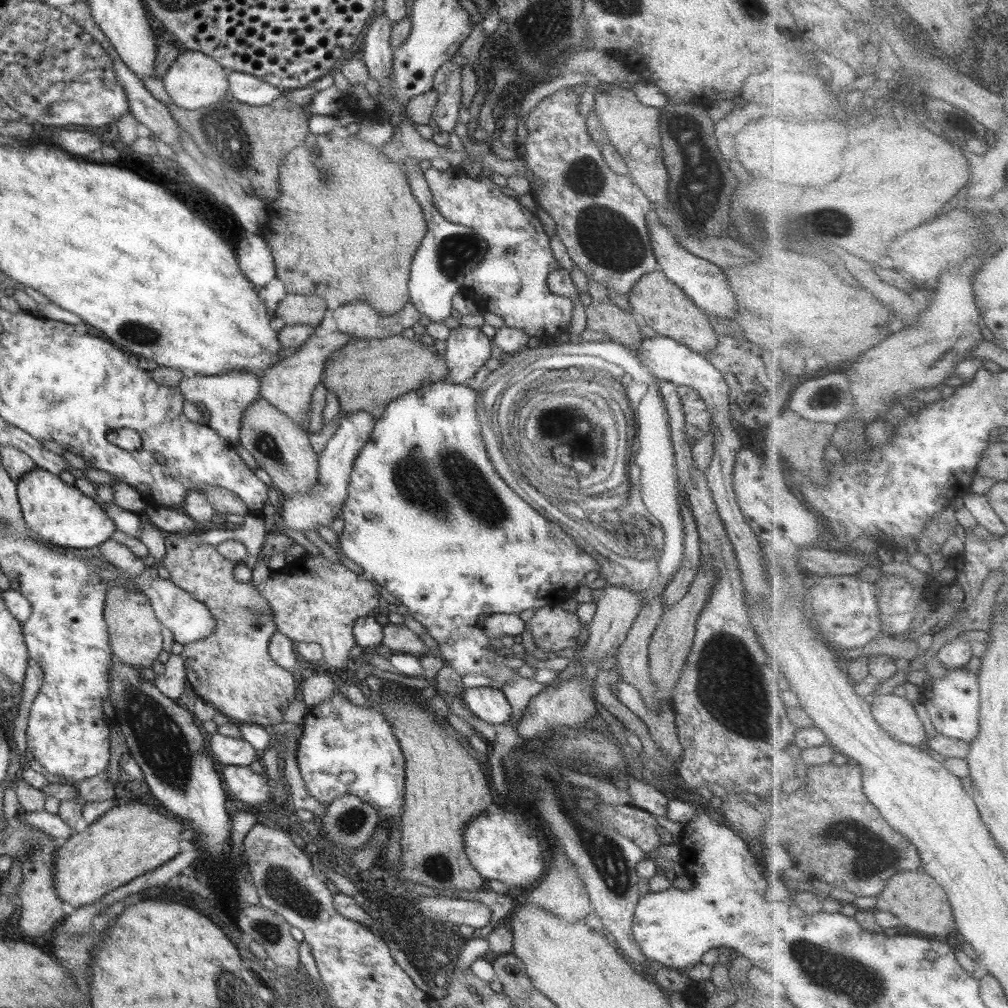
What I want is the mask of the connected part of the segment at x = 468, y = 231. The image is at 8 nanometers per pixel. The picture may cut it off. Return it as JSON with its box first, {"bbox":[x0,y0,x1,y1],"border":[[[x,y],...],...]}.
{"bbox":[402,159,488,323],"border":[[[406,159],[402,166],[407,170],[407,182],[427,221],[426,237],[416,249],[411,262],[408,281],[409,302],[416,307],[416,311],[420,312],[421,316],[430,317],[430,322],[444,323],[446,317],[452,312],[452,298],[463,286],[466,273],[485,257],[488,245],[472,228],[454,224],[444,219],[438,212],[438,209],[434,207],[432,192],[428,189],[420,162]]]}

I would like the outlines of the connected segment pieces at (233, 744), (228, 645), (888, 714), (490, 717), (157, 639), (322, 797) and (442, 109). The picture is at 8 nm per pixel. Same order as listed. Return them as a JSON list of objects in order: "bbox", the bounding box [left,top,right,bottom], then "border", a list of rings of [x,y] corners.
[{"bbox":[210,733,257,766],"border":[[[218,733],[210,738],[210,752],[225,765],[250,766],[257,759],[256,749],[242,737],[232,738]]]},{"bbox":[150,532,298,728],"border":[[[195,532],[167,533],[165,545],[164,556],[150,563],[164,566],[169,579],[203,602],[215,618],[212,635],[184,645],[181,653],[187,681],[196,696],[210,702],[237,724],[251,723],[268,728],[284,722],[286,709],[297,700],[298,686],[293,673],[276,664],[267,651],[277,628],[259,588],[251,581],[236,581],[232,574],[233,562],[220,555],[215,546],[202,542]]]},{"bbox":[873,693,928,746],"border":[[[895,693],[877,695],[873,702],[873,712],[894,738],[914,746],[926,746],[928,730],[916,712],[916,706],[905,696]]]},{"bbox":[460,686,512,726],"border":[[[489,686],[465,688],[460,698],[474,716],[487,724],[496,726],[510,721],[512,717],[509,701],[499,689]]]},{"bbox":[103,586,165,670],"border":[[[112,586],[105,596],[103,617],[107,622],[113,657],[134,669],[150,670],[153,662],[158,660],[160,652],[164,651],[161,632],[165,627],[155,615],[150,599],[140,590]]]},{"bbox":[296,691,405,835],"border":[[[338,691],[334,692],[334,695],[330,696],[328,700],[322,701],[322,703],[315,705],[312,708],[307,710],[307,713],[304,716],[301,724],[301,735],[297,739],[297,753],[296,760],[297,765],[300,769],[300,775],[304,780],[304,785],[306,785],[306,791],[308,791],[308,795],[316,798],[322,804],[328,806],[335,798],[345,795],[353,795],[358,797],[360,800],[363,800],[366,804],[371,804],[372,808],[377,810],[379,821],[377,822],[377,826],[379,828],[383,828],[383,830],[387,830],[388,835],[391,833],[391,829],[401,823],[401,814],[403,813],[403,804],[404,804],[404,788],[405,788],[405,760],[402,749],[396,740],[396,737],[393,733],[393,728],[390,723],[386,722],[386,718],[380,712],[380,708],[377,706],[375,708],[370,707],[358,707],[354,705],[354,703],[348,701],[342,693],[338,693]]]},{"bbox":[431,60,462,133],"border":[[[451,60],[445,62],[434,75],[433,89],[438,93],[438,102],[433,107],[431,119],[442,131],[451,133],[456,126],[461,103],[462,67]]]}]

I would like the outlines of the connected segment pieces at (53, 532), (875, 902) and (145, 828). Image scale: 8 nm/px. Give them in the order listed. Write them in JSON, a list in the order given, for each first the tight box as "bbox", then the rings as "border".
[{"bbox":[17,467,117,550],"border":[[[39,467],[17,482],[17,497],[29,530],[41,540],[56,546],[93,550],[110,539],[117,529],[102,504],[84,495],[78,487],[64,483],[59,476]]]},{"bbox":[854,870,958,936],"border":[[[924,870],[918,872],[900,872],[898,876],[893,876],[894,880],[890,880],[886,892],[880,896],[860,896],[854,901],[854,906],[859,910],[882,910],[894,912],[896,916],[900,916],[904,920],[906,926],[926,932],[930,936],[942,936],[942,934],[950,934],[958,928],[956,924],[956,916],[950,904],[950,896],[946,892],[946,888],[934,880],[934,877]]]},{"bbox":[53,804,188,908],"border":[[[146,804],[114,805],[88,825],[82,832],[75,832],[53,852],[53,883],[56,894],[62,902],[68,902],[74,908],[98,902],[111,890],[116,890],[137,876],[162,866],[178,854],[180,834],[188,829],[188,825],[170,814],[162,814],[148,808]]]}]

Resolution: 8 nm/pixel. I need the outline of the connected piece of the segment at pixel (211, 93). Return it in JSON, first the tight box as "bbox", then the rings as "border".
{"bbox":[161,49,229,110],"border":[[[183,49],[163,74],[161,80],[176,106],[186,110],[198,110],[199,108],[210,107],[224,98],[226,92],[229,91],[229,80],[226,73],[226,69],[211,56],[203,52]]]}

